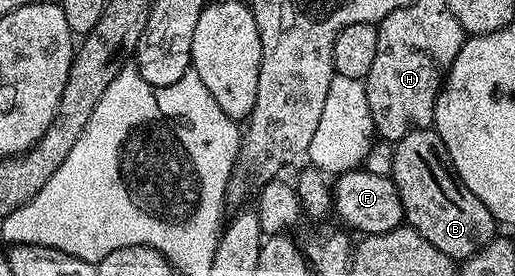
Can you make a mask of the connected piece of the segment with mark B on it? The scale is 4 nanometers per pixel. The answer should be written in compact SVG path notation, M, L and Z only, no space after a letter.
M436 129L413 130L398 140L393 146L391 177L405 209L405 222L447 257L454 260L470 258L498 237L497 219L487 204L461 182Z

